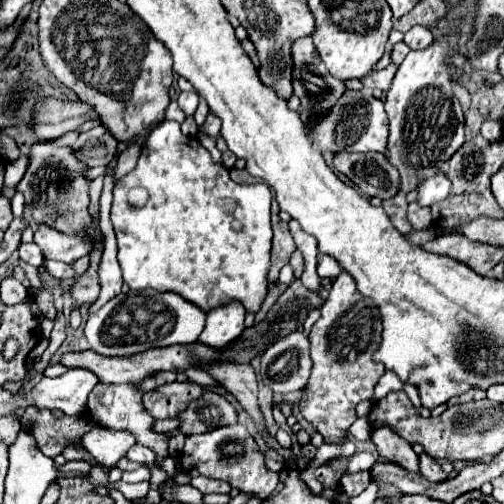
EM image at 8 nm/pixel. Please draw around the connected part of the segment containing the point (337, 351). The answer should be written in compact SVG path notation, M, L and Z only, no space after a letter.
M341 273L333 281L329 299L321 307L321 317L313 325L311 333L313 375L305 387L303 399L297 403L301 415L315 425L327 443L343 443L349 427L355 423L355 405L365 399L373 399L373 389L385 367L373 363L371 355L381 343L381 313L375 303L363 297L349 273Z

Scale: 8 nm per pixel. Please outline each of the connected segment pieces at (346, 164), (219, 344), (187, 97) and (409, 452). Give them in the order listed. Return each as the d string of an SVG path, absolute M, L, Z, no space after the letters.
M337 153L335 159L335 169L343 175L347 175L357 189L367 197L379 197L379 199L391 199L399 193L401 189L401 179L399 179L399 171L389 163L389 159L381 153Z
M229 303L225 307L217 307L207 315L207 325L199 335L199 343L209 345L213 349L227 349L235 339L245 331L245 309L241 303Z
M183 91L183 93L179 95L177 103L179 103L179 107L185 111L185 115L193 115L195 109L197 109L197 103L199 103L199 95L197 95L195 91L191 91L191 93L185 93L185 91Z
M387 425L377 427L373 431L373 435L371 435L371 441L375 443L379 455L385 457L387 461L393 461L393 463L397 463L397 465L401 465L401 467L405 467L407 471L413 471L413 473L419 471L419 457L417 457L417 453L391 427L387 427Z

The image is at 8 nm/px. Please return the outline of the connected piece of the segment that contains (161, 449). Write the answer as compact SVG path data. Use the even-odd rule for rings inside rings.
M127 383L127 385L95 385L95 389L89 395L89 405L87 405L87 415L89 419L101 423L107 429L127 429L137 437L137 443L149 447L155 451L155 465L159 467L167 457L167 437L161 433L151 431L151 415L145 411L141 403L141 387L137 383Z

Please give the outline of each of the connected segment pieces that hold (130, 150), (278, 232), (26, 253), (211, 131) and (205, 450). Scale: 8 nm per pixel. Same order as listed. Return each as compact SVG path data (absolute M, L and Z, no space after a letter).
M129 145L129 147L119 155L117 165L115 165L115 177L113 177L113 183L117 183L121 177L125 177L129 171L133 171L133 167L137 165L139 153L141 153L141 147L137 147L137 145Z
M273 199L273 203L271 203L271 223L273 223L273 249L271 249L271 271L269 271L269 283L273 285L273 283L277 283L277 277L279 277L279 271L281 271L281 267L289 261L289 257L291 257L291 253L297 249L295 247L295 243L293 243L293 237L291 237L291 233L289 233L289 227L287 227L287 223L283 223L281 219L279 219L279 205L275 203L275 199Z
M21 243L19 247L19 257L29 263L29 265L35 265L35 267L41 267L43 265L43 253L41 249L37 247L37 243Z
M209 111L207 121L205 121L203 129L205 129L205 133L207 133L207 135L211 135L213 139L217 139L217 137L219 137L219 129L221 129L221 119L219 119L215 113L211 113L211 111Z
M239 423L229 427L219 427L201 435L189 435L185 439L185 447L179 457L179 467L183 473L189 473L191 477L203 475L203 477L219 479L239 489L241 493L247 493L257 499L267 499L279 483L279 473L267 469L265 455L259 451L249 431Z

